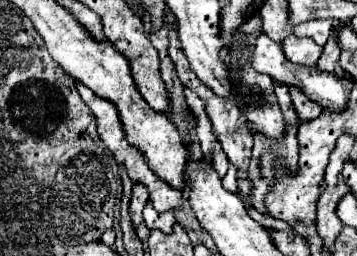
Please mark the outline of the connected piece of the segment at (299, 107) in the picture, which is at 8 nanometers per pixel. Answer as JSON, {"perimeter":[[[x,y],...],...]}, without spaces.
{"perimeter":[[[291,88],[291,98],[293,98],[293,108],[299,116],[299,122],[313,120],[323,112],[319,104],[313,104],[313,100],[309,100],[303,92],[297,92],[297,88]]]}

